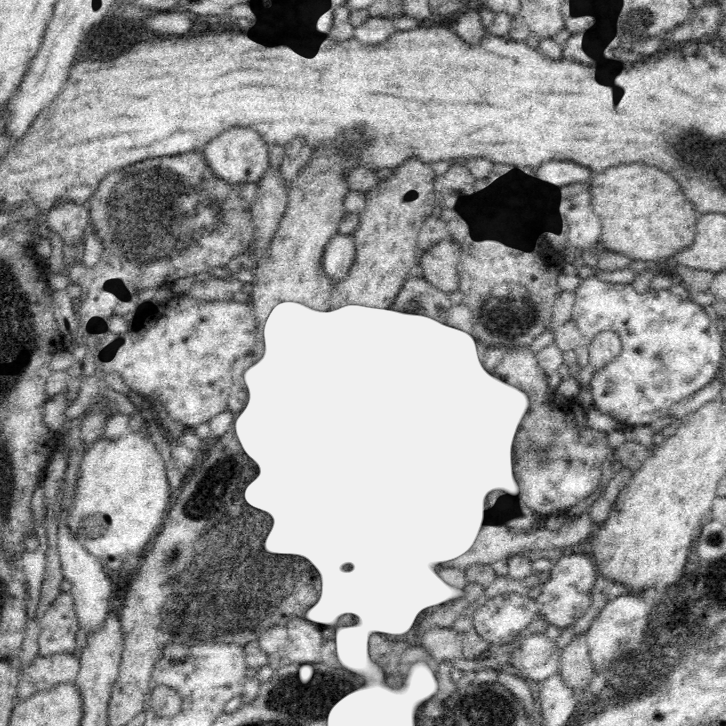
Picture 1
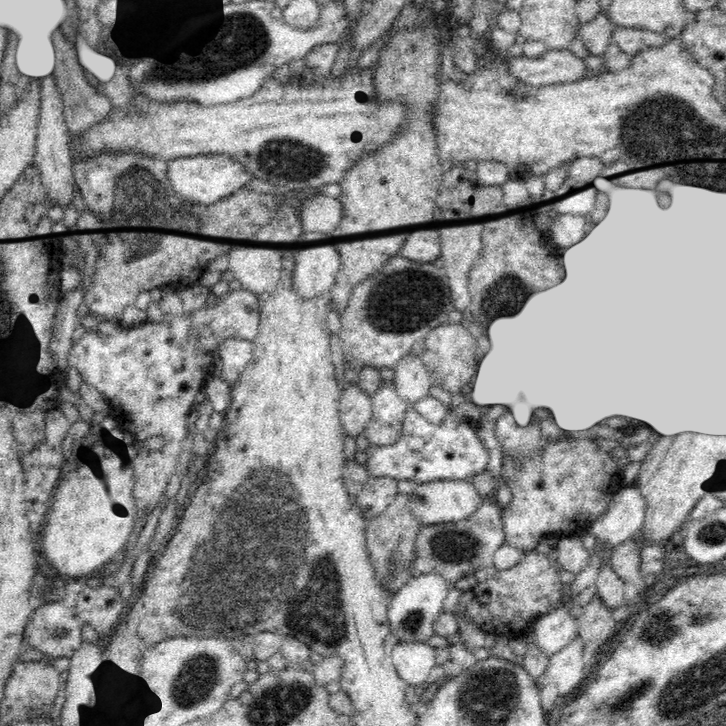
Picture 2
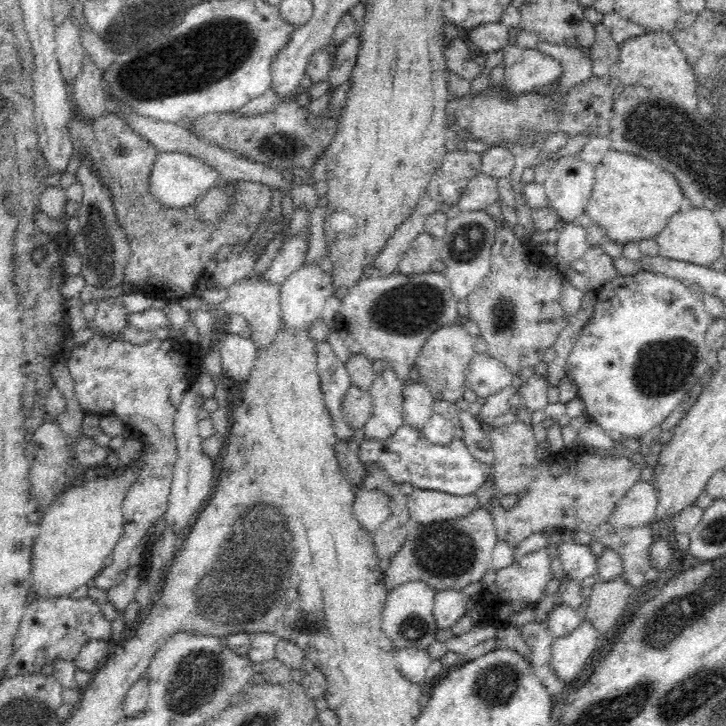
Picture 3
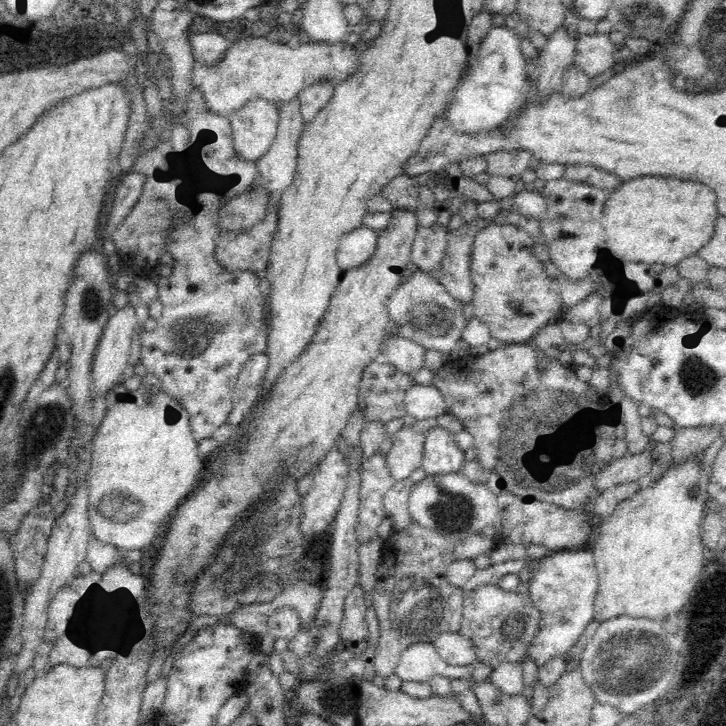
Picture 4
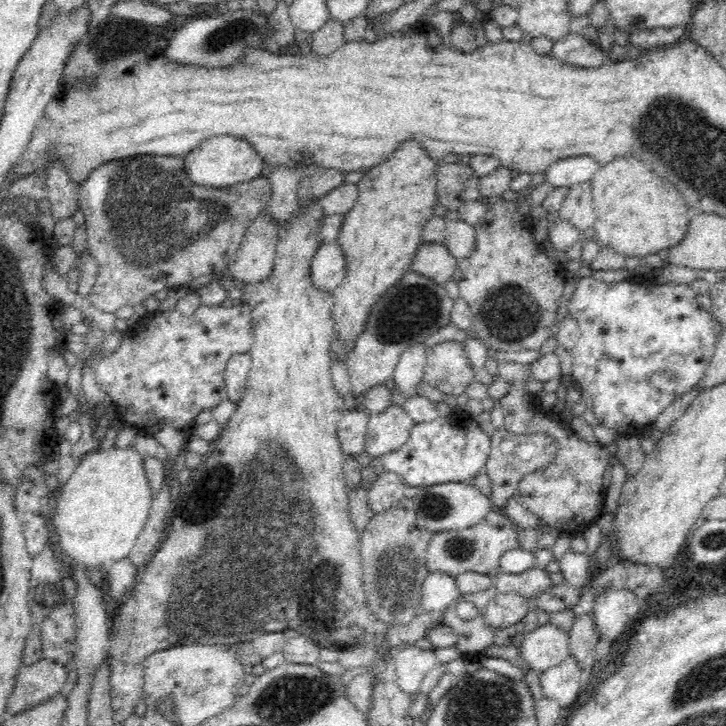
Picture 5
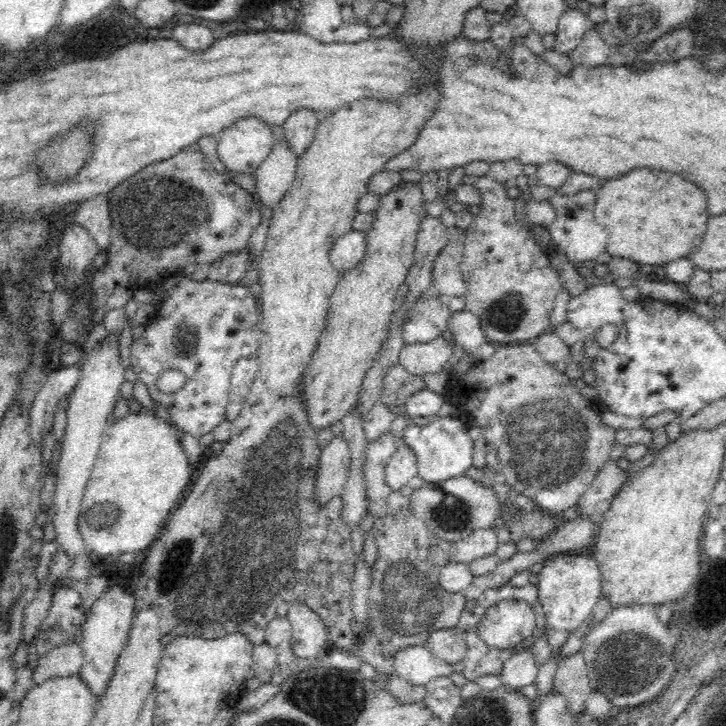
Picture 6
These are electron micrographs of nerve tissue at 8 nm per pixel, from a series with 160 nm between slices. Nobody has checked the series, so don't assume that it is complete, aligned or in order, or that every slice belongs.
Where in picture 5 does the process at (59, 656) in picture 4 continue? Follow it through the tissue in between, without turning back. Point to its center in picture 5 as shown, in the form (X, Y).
(36, 684)

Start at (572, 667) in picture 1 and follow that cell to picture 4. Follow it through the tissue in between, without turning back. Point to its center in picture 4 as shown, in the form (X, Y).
(571, 700)

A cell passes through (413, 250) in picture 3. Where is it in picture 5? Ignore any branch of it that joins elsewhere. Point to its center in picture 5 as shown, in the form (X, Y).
(432, 260)

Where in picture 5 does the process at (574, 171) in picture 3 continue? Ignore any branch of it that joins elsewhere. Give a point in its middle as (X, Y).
(578, 208)

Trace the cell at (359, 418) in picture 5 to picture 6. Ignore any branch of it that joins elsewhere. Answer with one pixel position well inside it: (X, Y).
(334, 466)

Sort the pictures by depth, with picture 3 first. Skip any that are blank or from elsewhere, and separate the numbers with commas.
3, 2, 5, 1, 6, 4

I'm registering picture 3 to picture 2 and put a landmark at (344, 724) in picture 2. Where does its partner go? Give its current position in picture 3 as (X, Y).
(344, 725)

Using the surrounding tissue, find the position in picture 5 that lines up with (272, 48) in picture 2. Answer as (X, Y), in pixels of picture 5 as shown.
(271, 43)

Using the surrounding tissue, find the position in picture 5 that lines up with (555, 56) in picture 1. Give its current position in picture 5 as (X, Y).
(555, 56)

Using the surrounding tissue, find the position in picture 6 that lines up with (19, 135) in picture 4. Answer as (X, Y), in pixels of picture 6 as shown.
(19, 135)

